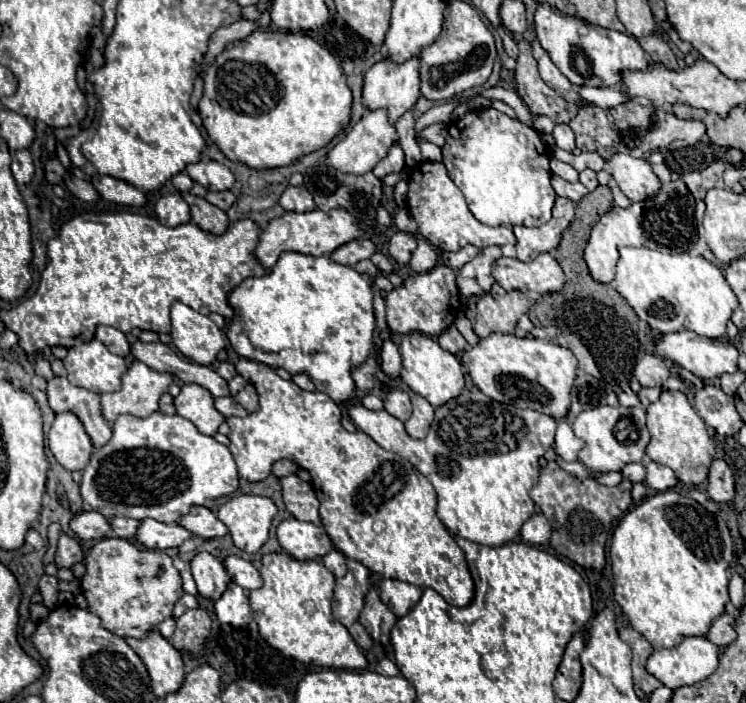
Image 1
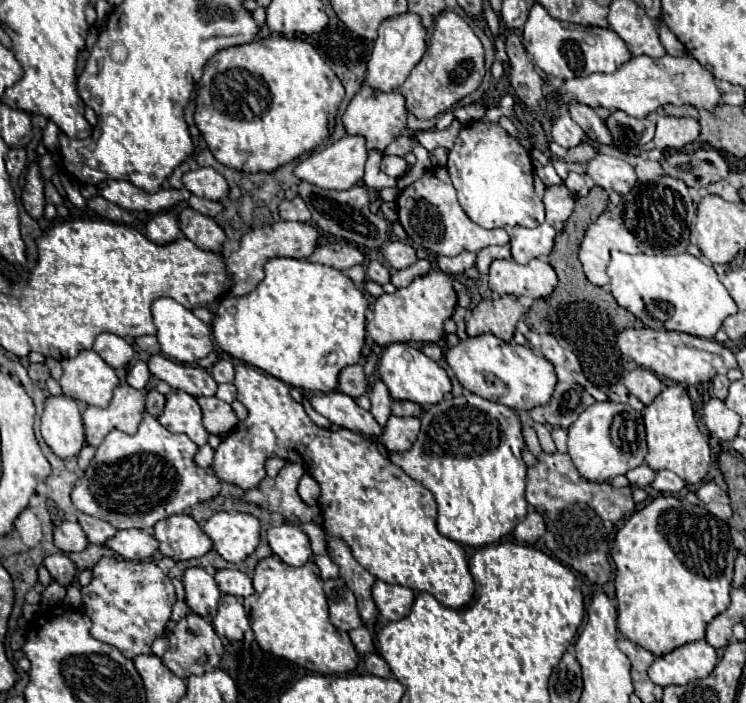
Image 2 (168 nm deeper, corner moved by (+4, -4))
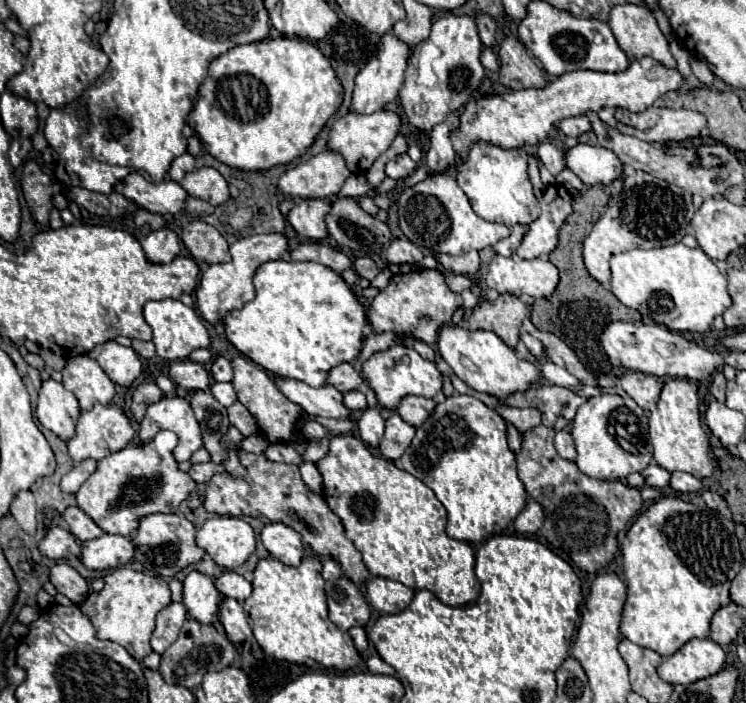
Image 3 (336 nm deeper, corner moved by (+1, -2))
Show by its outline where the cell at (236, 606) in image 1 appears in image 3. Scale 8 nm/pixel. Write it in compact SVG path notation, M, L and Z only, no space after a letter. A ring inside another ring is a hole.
M225 598L223 600L223 604L221 604L221 624L223 624L229 640L235 642L235 644L241 644L249 636L253 636L247 614L235 598Z

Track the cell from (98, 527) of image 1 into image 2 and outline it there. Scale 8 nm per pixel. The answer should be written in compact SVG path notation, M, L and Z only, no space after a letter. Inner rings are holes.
M62 522L54 528L54 544L62 552L82 552L88 540L82 528L78 528L78 522Z

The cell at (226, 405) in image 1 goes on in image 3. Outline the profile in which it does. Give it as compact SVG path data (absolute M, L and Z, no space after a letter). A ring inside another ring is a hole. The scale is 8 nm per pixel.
M197 390L191 398L191 406L201 424L203 444L211 454L211 462L223 462L227 454L219 442L221 442L221 436L229 428L227 408L219 404L209 390Z

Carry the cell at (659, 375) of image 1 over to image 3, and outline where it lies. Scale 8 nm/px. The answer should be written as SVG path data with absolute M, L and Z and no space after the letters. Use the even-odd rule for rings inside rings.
M627 372L625 376L621 376L621 386L645 412L655 410L659 392L663 388L657 376L643 372Z

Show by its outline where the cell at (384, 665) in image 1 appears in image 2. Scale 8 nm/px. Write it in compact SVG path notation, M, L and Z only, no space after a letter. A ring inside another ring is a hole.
M368 654L368 656L364 658L364 666L366 666L366 670L368 670L370 674L374 674L374 676L380 676L380 678L390 678L390 676L392 676L390 666L388 666L378 654Z

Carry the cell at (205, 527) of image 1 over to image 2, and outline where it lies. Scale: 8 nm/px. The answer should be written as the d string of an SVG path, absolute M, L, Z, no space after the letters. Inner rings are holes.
M188 514L170 516L154 524L154 538L158 540L158 554L176 562L200 558L212 548L210 538Z

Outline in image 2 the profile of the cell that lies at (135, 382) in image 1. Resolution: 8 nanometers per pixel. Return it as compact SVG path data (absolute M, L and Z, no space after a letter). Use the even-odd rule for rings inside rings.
M124 384L114 390L114 398L106 408L88 406L82 414L84 436L88 446L98 446L110 430L134 434L142 422L146 390L134 390Z

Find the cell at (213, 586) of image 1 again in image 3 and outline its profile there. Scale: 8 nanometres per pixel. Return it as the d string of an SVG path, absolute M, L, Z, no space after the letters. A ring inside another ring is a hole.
M189 572L183 582L183 604L187 612L201 624L219 620L219 604L223 596L215 588L215 580L201 572Z

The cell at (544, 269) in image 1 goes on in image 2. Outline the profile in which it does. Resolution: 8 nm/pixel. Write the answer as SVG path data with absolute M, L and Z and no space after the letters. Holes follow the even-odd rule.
M494 260L490 264L488 288L500 296L530 296L548 298L558 284L554 268L546 260L530 260L528 264L518 264L514 260Z

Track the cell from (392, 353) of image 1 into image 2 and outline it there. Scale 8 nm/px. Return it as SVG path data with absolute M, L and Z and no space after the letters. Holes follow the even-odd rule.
M376 380L374 388L372 388L370 402L372 402L370 414L374 416L374 420L376 420L380 426L386 426L386 422L388 422L388 418L390 418L392 400L390 400L390 394L386 392L386 386L384 386L380 380Z

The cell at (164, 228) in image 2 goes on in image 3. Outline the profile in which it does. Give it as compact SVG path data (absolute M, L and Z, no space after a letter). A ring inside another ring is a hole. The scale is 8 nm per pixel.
M171 228L153 230L143 242L141 242L147 258L157 264L167 264L179 254L179 238Z

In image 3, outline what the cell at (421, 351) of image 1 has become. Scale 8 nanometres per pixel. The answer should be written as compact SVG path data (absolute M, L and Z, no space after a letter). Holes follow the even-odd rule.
M395 344L383 352L373 354L365 364L363 364L363 378L369 382L369 386L375 390L377 400L383 408L397 408L401 398L415 394L423 398L433 398L437 392L443 388L443 376L437 370L435 362L425 360L419 356L411 346L407 344Z

